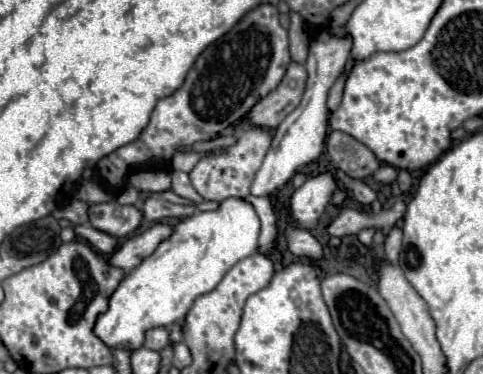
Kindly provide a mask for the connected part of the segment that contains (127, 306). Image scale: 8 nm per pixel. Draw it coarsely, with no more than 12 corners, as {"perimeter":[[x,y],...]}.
{"perimeter":[[240,197],[196,211],[124,275],[96,319],[108,349],[184,319],[260,219]]}

